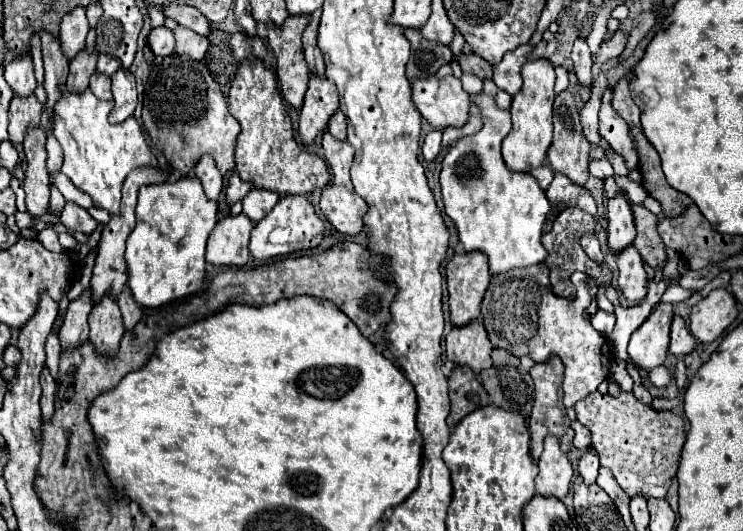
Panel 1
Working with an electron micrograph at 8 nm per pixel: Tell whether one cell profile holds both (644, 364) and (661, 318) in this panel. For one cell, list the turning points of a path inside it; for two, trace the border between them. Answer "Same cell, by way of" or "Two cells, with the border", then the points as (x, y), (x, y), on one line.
Same cell, by way of (656, 341)

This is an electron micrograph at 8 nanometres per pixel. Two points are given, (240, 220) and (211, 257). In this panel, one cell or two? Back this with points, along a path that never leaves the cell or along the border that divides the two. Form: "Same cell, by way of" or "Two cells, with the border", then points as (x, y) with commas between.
Same cell, by way of (234, 231), (224, 257)

